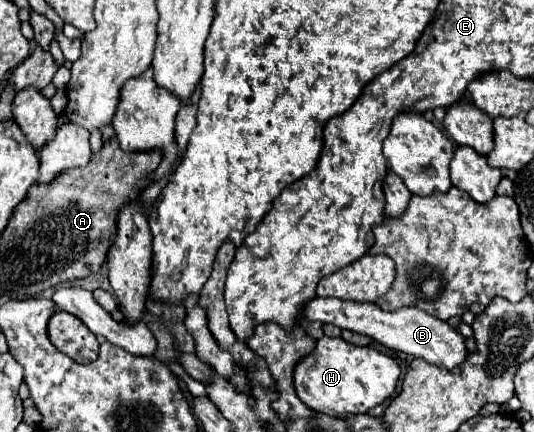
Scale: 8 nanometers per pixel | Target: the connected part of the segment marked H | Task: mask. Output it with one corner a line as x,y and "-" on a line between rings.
326,335
316,341
316,349
306,359
302,359
294,371
294,387
298,397
308,407
326,415
366,413
372,407
384,403
394,393
398,379
400,367
388,355

